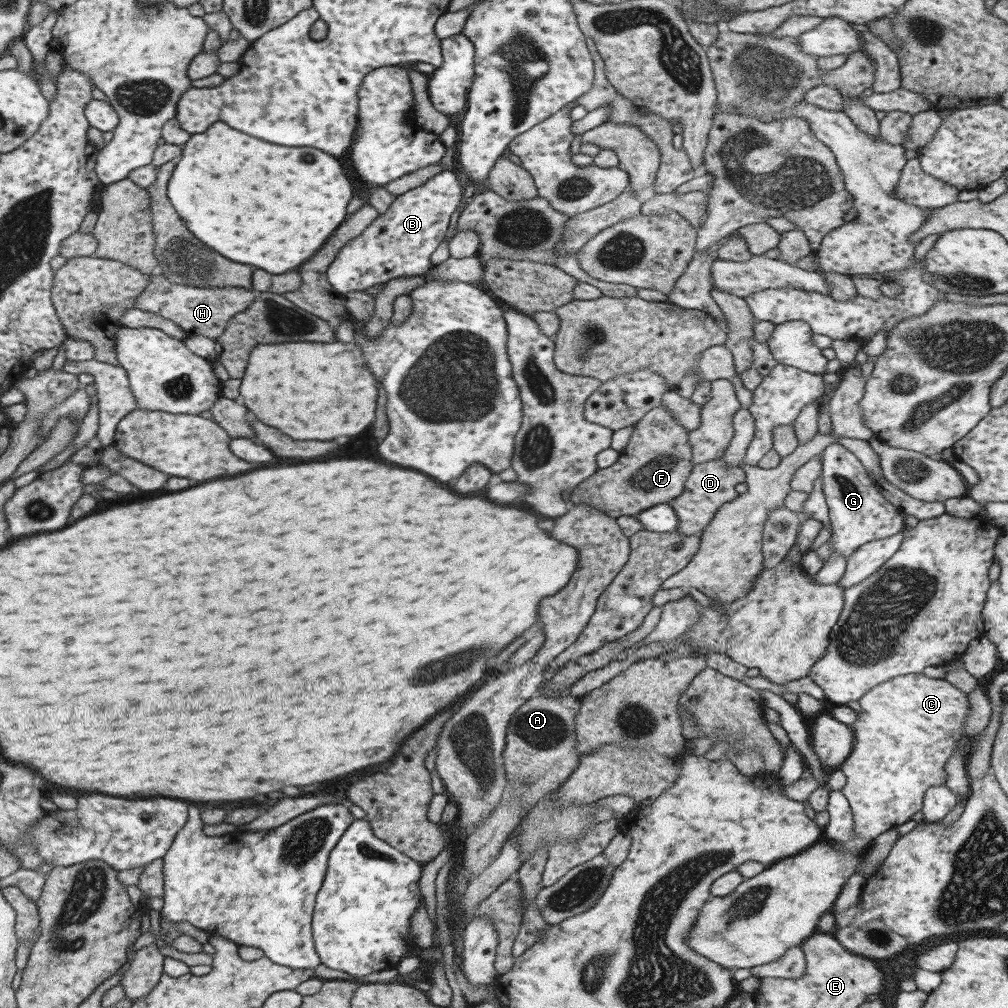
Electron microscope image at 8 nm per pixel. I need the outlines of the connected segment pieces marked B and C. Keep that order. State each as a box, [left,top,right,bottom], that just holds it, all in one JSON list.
[[326,170,463,295],[832,673,978,854]]

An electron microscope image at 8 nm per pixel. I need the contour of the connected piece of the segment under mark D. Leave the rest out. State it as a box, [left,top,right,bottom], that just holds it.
[667,457,746,535]

